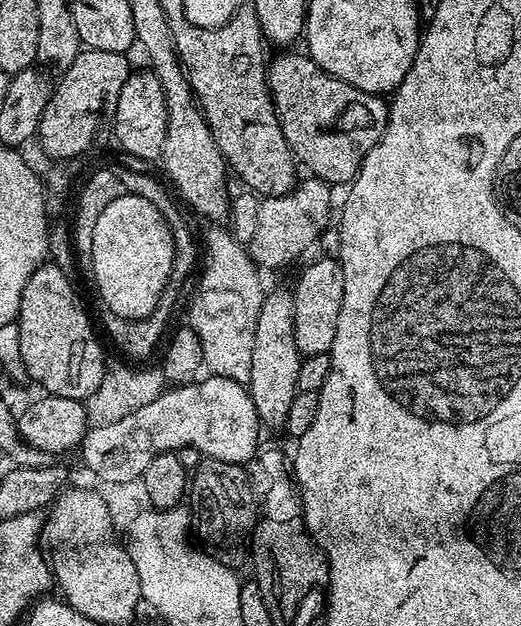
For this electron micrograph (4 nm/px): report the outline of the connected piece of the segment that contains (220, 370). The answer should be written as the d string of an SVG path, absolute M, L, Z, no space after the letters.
M220 225L209 226L202 247L202 273L190 303L189 326L202 341L205 368L215 375L247 384L258 312L266 294L261 270L247 250Z

